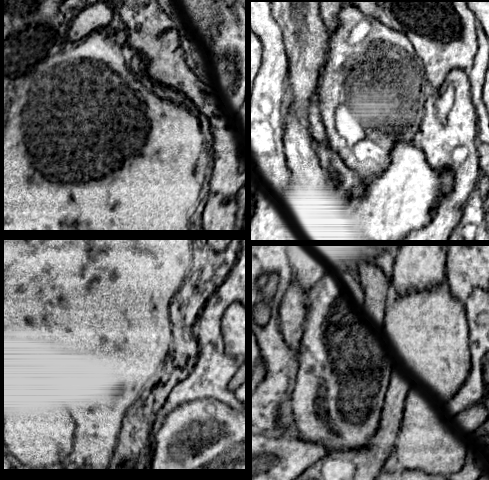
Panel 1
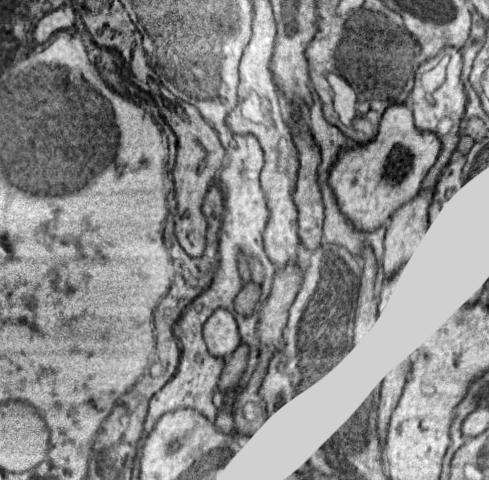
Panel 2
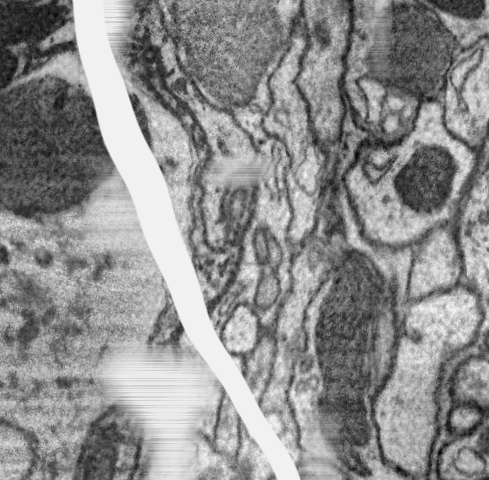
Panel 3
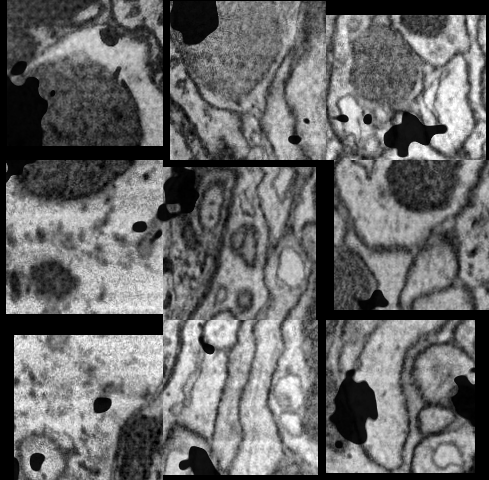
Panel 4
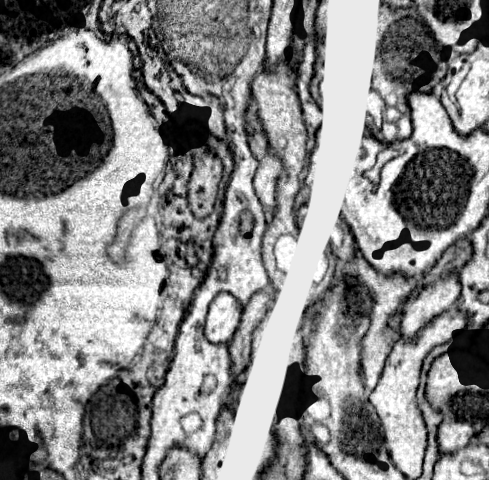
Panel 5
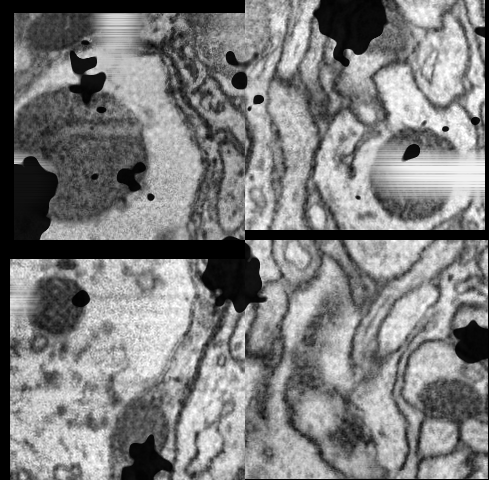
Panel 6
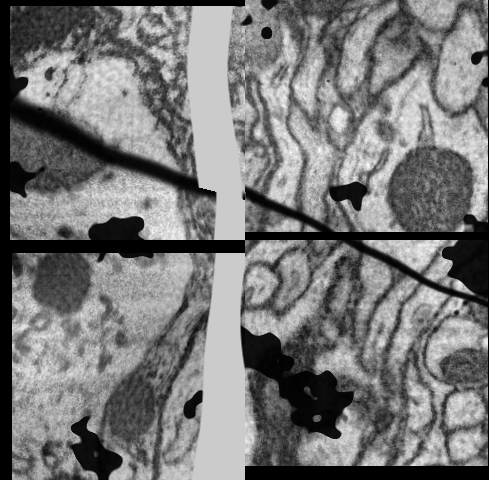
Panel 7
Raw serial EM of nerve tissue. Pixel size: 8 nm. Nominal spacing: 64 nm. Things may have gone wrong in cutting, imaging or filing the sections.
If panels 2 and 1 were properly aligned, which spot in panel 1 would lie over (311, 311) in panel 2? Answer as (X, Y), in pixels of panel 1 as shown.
(339, 311)

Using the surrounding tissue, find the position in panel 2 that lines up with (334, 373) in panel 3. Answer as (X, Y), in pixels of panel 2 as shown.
(310, 366)

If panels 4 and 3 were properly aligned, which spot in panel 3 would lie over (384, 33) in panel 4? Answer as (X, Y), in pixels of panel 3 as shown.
(410, 9)

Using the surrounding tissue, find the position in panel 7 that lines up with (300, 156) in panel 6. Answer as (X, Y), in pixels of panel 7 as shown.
(326, 171)

